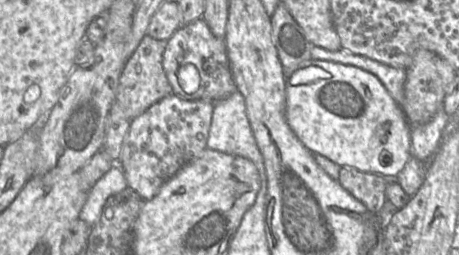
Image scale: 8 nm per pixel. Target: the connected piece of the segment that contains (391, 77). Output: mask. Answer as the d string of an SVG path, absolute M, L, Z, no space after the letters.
M313 46L311 49L312 59L325 60L344 65L361 68L375 75L385 86L394 101L401 107L404 101L404 84L406 81L406 69L392 67L368 57L354 54L343 48L330 51Z

